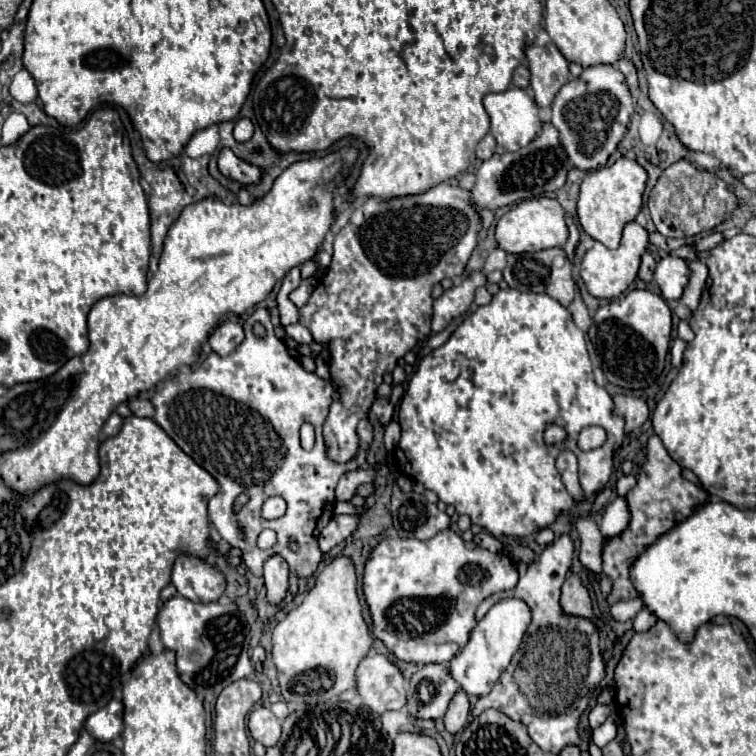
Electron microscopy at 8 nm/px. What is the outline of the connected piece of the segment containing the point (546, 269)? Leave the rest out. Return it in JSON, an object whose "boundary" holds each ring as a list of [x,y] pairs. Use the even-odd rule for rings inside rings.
{"boundary":[[[548,248],[532,254],[508,254],[508,262],[504,268],[504,280],[510,288],[520,292],[550,292],[548,280],[552,274],[552,262],[558,254],[564,254],[562,248]]]}

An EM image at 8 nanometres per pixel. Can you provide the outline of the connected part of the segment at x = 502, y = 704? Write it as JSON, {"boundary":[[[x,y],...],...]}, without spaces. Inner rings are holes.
{"boundary":[[[562,534],[528,566],[526,574],[520,576],[520,582],[512,592],[494,594],[486,598],[476,610],[476,620],[480,620],[494,604],[506,600],[512,594],[514,598],[520,598],[528,604],[532,620],[510,666],[504,670],[492,692],[484,698],[478,698],[472,716],[478,716],[486,708],[500,710],[508,718],[522,722],[528,728],[530,738],[544,752],[552,754],[560,754],[566,746],[580,744],[580,716],[588,708],[598,688],[598,680],[602,680],[606,674],[604,658],[596,638],[596,624],[588,618],[564,614],[564,610],[560,610],[560,588],[570,570],[572,556],[572,538],[570,534]]]}

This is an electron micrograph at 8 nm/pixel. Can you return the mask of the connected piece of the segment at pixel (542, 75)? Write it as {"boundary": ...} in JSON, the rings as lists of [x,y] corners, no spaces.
{"boundary":[[[550,42],[546,46],[530,46],[526,50],[526,60],[530,68],[530,86],[534,90],[534,100],[540,108],[550,106],[558,90],[568,82],[568,62],[560,50]]]}

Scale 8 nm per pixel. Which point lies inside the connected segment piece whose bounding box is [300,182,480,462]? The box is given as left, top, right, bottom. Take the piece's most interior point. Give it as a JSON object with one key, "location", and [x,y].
{"location":[374,304]}

